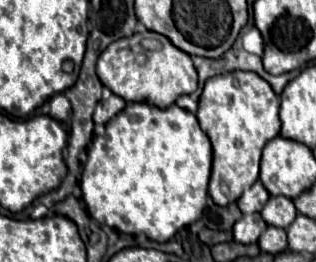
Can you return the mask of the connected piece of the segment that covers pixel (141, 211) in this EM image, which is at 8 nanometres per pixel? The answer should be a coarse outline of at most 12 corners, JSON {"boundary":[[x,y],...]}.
{"boundary":[[127,104],[81,176],[91,218],[167,242],[201,218],[195,114]]}

